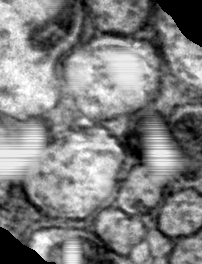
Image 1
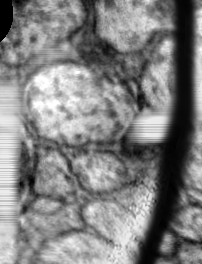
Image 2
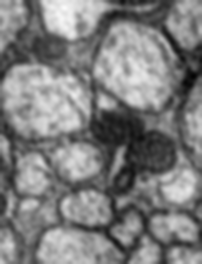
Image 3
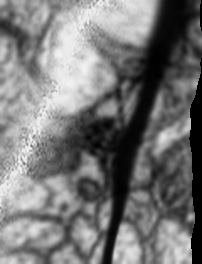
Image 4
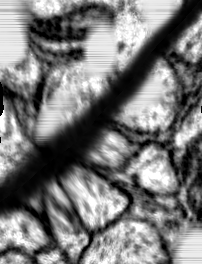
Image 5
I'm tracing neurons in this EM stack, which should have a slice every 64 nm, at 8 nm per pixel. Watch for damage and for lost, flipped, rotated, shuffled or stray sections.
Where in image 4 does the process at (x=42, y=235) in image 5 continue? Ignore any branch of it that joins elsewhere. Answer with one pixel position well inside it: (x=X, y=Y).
(x=24, y=232)

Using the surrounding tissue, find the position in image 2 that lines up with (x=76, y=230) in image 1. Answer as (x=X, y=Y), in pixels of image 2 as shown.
(x=27, y=139)

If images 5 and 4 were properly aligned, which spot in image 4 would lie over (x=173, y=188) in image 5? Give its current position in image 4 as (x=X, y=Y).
(x=146, y=182)

